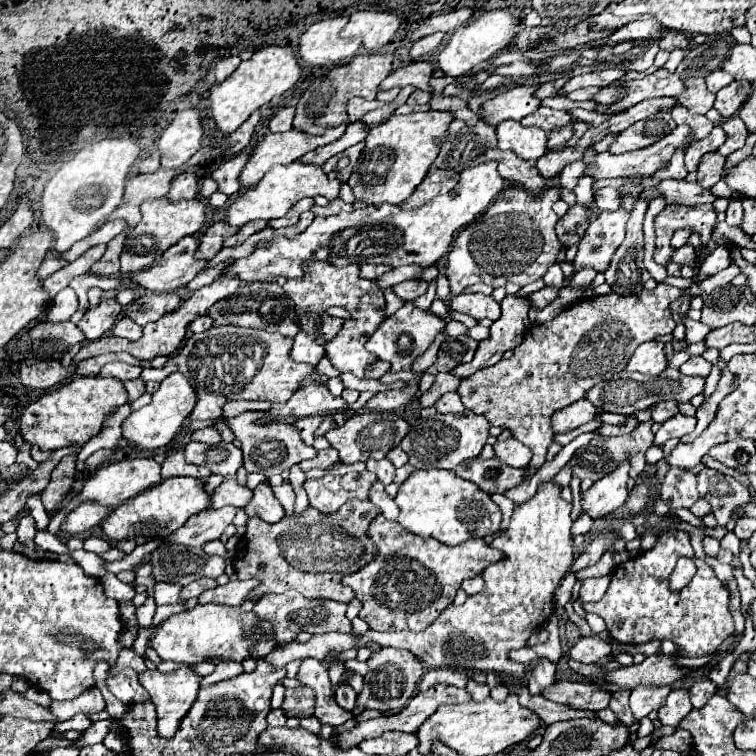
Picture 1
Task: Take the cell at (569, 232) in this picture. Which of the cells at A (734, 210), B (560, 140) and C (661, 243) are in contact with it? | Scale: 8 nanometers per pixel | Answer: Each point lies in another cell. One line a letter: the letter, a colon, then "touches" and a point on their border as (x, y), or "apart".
A: apart
B: apart
C: apart

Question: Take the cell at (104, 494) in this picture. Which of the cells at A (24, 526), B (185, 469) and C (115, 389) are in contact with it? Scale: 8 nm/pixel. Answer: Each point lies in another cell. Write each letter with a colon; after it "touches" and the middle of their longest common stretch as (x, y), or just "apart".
A: apart
B: touches (160, 472)
C: apart

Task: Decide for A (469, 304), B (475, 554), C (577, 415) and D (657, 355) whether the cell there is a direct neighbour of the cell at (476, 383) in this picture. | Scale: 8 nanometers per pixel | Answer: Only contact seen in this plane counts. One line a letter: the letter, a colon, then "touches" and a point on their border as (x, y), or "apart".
A: apart
B: apart
C: touches (560, 408)
D: touches (634, 352)

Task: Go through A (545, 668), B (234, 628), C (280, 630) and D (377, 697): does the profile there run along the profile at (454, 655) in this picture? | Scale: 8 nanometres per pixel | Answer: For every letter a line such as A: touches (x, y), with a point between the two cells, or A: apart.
A: touches (529, 673)
B: touches (270, 652)
C: touches (332, 631)
D: touches (407, 650)

